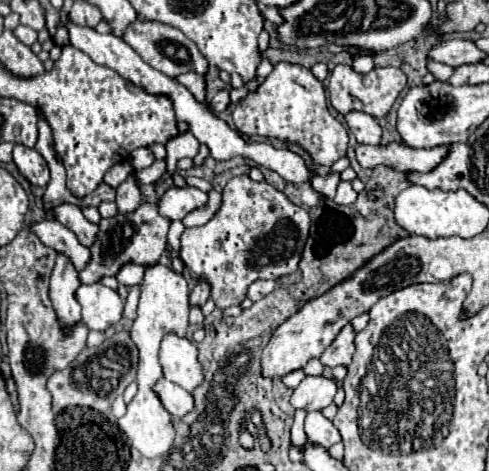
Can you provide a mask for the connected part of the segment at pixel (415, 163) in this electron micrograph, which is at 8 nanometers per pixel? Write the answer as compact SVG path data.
M390 142L388 146L358 146L356 158L362 168L386 164L398 172L430 172L444 160L448 148L450 146L418 150L402 142Z

